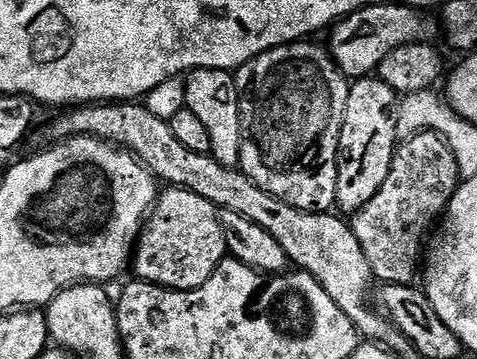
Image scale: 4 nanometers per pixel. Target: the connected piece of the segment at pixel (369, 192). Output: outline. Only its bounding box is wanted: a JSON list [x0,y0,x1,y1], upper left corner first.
[334,78,400,213]

